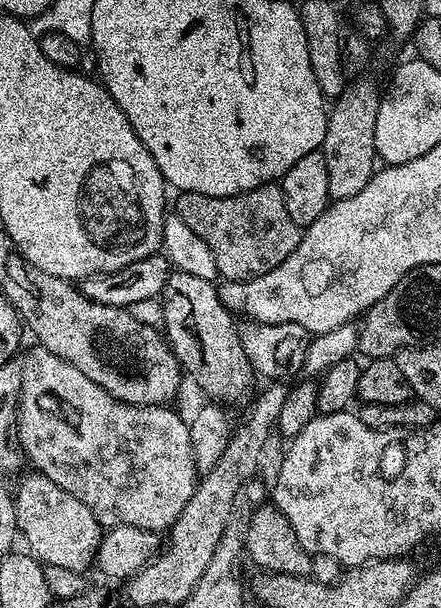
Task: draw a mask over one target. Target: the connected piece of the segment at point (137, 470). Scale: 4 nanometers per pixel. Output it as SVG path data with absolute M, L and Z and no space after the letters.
M41 346L35 347L35 349L35 352L27 354L26 360L21 361L22 389L18 399L16 440L24 453L25 459L29 463L31 460L38 467L35 469L41 475L47 476L52 482L56 482L56 486L60 486L60 490L68 490L68 494L72 494L72 498L80 498L80 502L84 502L84 506L88 506L88 510L92 510L92 514L98 519L99 524L110 528L136 526L140 530L148 532L165 533L174 525L174 518L180 514L180 510L184 510L184 506L188 506L194 488L198 485L200 479L200 473L194 467L194 451L192 450L189 423L185 419L181 420L173 412L173 407L170 406L156 404L143 406L141 404L120 402L116 398L112 398L112 394L108 394L108 390L96 386L96 382L92 382L92 378L88 378L81 370L76 370L76 366L72 366L72 362L64 362L64 358L52 354L48 349Z

